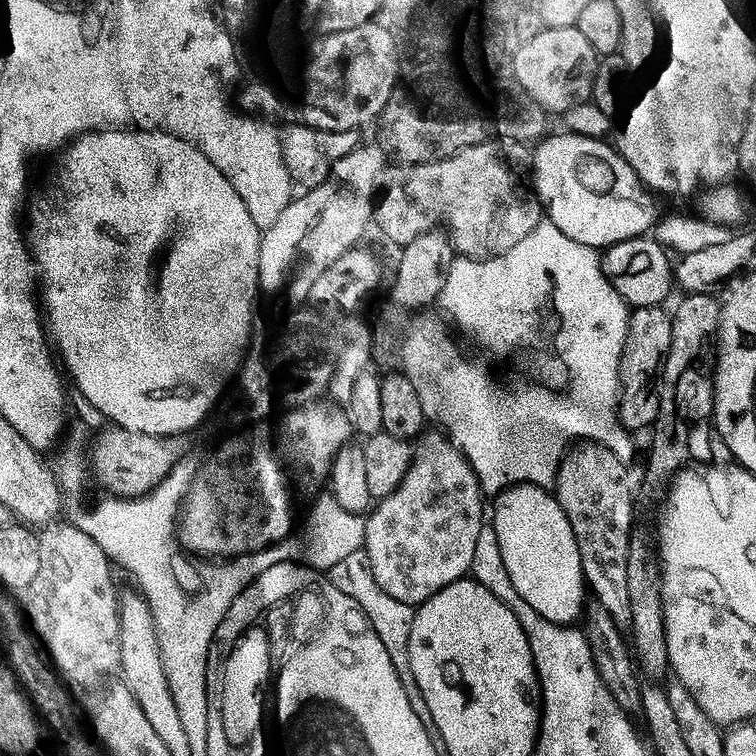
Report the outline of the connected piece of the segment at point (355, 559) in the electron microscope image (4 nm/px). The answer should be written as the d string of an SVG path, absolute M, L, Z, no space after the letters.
M360 552L349 554L343 558L342 562L334 565L330 569L330 579L333 584L338 586L338 590L342 590L342 594L354 598L356 605L366 614L370 626L374 626L374 634L378 634L378 638L382 638L382 646L386 646L386 654L390 654L390 658L402 678L402 686L410 698L410 706L414 706L414 710L420 715L424 724L431 725L432 719L430 710L426 707L426 698L422 698L422 690L418 690L418 681L414 679L414 670L410 666L408 643L410 642L413 605L398 602L398 598L390 598L390 594L386 594L386 590L382 590L382 586L378 586L378 582L374 582L368 569L367 559Z

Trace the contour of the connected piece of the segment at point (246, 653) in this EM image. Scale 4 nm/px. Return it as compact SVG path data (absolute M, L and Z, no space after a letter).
M252 630L244 634L240 640L215 640L214 644L226 644L228 668L226 668L226 682L222 682L222 688L210 688L208 704L222 702L218 706L218 712L226 720L227 732L231 733L234 729L237 741L238 739L251 741L258 732L256 710L266 710L266 642L264 642L264 636L262 632Z

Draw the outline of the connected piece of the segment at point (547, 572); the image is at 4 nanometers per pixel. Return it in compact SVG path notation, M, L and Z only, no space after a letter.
M511 484L491 501L490 527L514 590L542 618L575 625L586 608L584 571L574 530L555 495L537 484Z

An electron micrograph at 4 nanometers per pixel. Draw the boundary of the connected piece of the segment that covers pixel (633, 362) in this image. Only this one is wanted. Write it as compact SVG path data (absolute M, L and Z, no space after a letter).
M661 305L635 308L629 313L627 338L622 358L619 362L620 402L618 417L630 432L651 427L657 416L659 397L647 387L655 381L663 361L667 345L667 335L671 333L672 318Z

